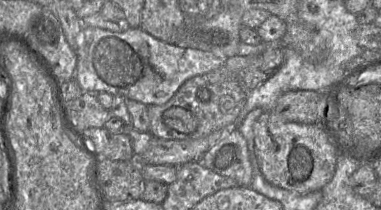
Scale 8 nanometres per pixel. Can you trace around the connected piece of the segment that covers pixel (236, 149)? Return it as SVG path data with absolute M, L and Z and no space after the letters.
M237 127L215 144L198 160L217 174L234 179L238 185L248 187L252 183L253 168L245 137Z

